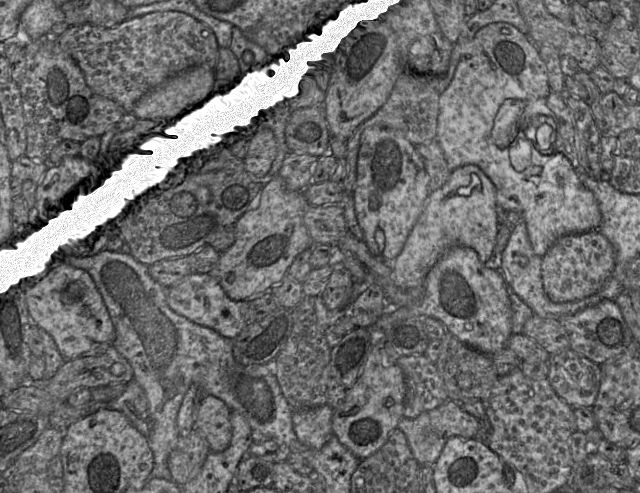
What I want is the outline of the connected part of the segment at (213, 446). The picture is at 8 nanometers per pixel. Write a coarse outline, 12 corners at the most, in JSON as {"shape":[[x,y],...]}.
{"shape":[[205,395],[194,429],[210,451],[225,450],[232,437],[231,409]]}

